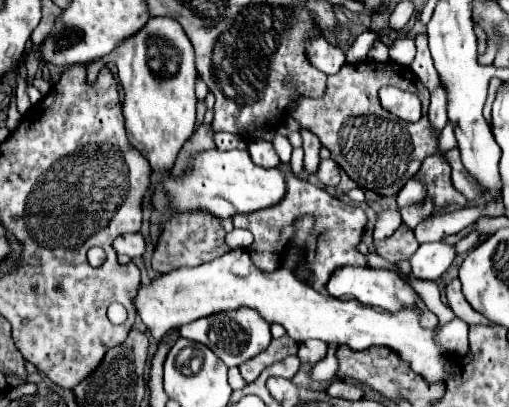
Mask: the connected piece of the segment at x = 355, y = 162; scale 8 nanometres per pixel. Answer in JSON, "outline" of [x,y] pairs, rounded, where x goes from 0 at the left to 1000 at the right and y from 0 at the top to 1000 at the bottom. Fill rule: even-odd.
{"outline":[[[774,150],[762,155],[680,155],[660,184],[644,189],[644,214],[633,238],[585,243],[578,292],[593,317],[609,317],[637,361],[648,366],[652,391],[684,425],[684,435],[715,464],[727,464],[747,479],[778,479],[798,445],[806,445],[825,415],[829,396],[841,381],[868,381],[886,410],[888,455],[919,489],[935,489],[939,459],[931,440],[916,425],[904,371],[892,361],[884,371],[868,371],[861,361],[861,327],[845,312],[837,292],[841,263],[841,219],[813,189],[802,165],[790,165]],[[750,209],[778,209],[794,224],[813,224],[813,233],[829,248],[829,292],[821,302],[798,302],[778,283],[754,273],[743,243],[743,224]]]}

